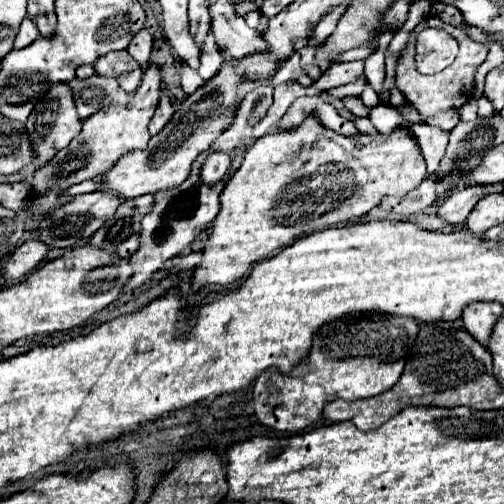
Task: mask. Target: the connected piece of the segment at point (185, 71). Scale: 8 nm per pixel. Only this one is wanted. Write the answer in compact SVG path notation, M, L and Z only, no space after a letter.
M179 62L179 74L181 74L181 88L185 94L193 94L203 84L203 78L197 74L197 70L193 70L185 62Z

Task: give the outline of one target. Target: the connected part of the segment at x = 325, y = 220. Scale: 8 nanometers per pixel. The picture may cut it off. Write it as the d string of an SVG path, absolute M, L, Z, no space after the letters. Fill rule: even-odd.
M307 116L297 128L291 130L279 130L275 126L271 134L255 140L239 170L225 184L219 198L219 218L213 222L213 232L205 244L201 264L195 268L193 290L199 290L203 284L231 284L243 278L253 262L273 256L273 246L289 244L295 238L329 226L331 222L347 222L363 216L375 208L383 196L405 196L409 190L415 190L425 176L425 158L415 136L405 126L397 126L389 134L377 132L375 136L363 132L357 136L341 136L325 128L315 116Z

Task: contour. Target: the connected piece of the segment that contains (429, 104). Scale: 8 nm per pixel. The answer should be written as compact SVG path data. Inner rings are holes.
M427 16L423 18L417 28L413 30L411 38L409 38L409 44L407 48L401 52L399 56L399 66L397 66L397 88L403 92L403 96L407 100L411 100L411 104L421 112L421 116L435 116L439 112L447 112L447 110L459 110L471 96L473 96L473 86L475 86L475 72L477 68L483 64L487 56L487 50L471 40L465 38L463 30L461 28L455 28L455 26L449 26L445 22L441 22L437 16ZM423 28L441 28L445 32L449 32L457 42L459 42L459 54L455 58L455 62L451 66L447 66L445 70L437 72L437 74L431 74L431 76L425 76L425 74L419 74L417 66L415 66L415 38L417 34L423 30Z

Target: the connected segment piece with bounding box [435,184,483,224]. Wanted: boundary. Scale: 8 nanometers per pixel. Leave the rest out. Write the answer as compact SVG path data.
M467 186L463 190L455 190L451 192L449 198L443 200L443 204L439 204L435 208L435 212L447 220L449 224L463 224L469 216L469 212L475 208L475 204L483 198L483 186Z

